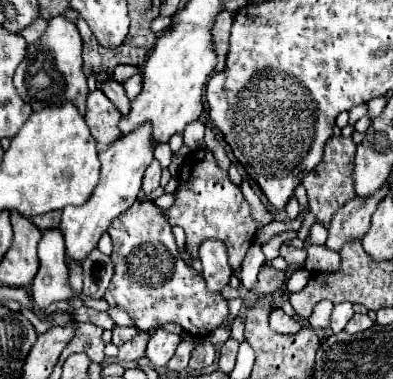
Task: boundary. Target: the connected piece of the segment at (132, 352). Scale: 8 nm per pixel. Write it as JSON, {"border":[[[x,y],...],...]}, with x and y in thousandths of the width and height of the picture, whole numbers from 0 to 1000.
{"border":[[[351,876],[331,902],[321,902],[305,929],[300,929],[300,950],[310,955],[346,955],[356,945],[366,945],[372,934],[372,913],[377,913],[377,876]]]}

